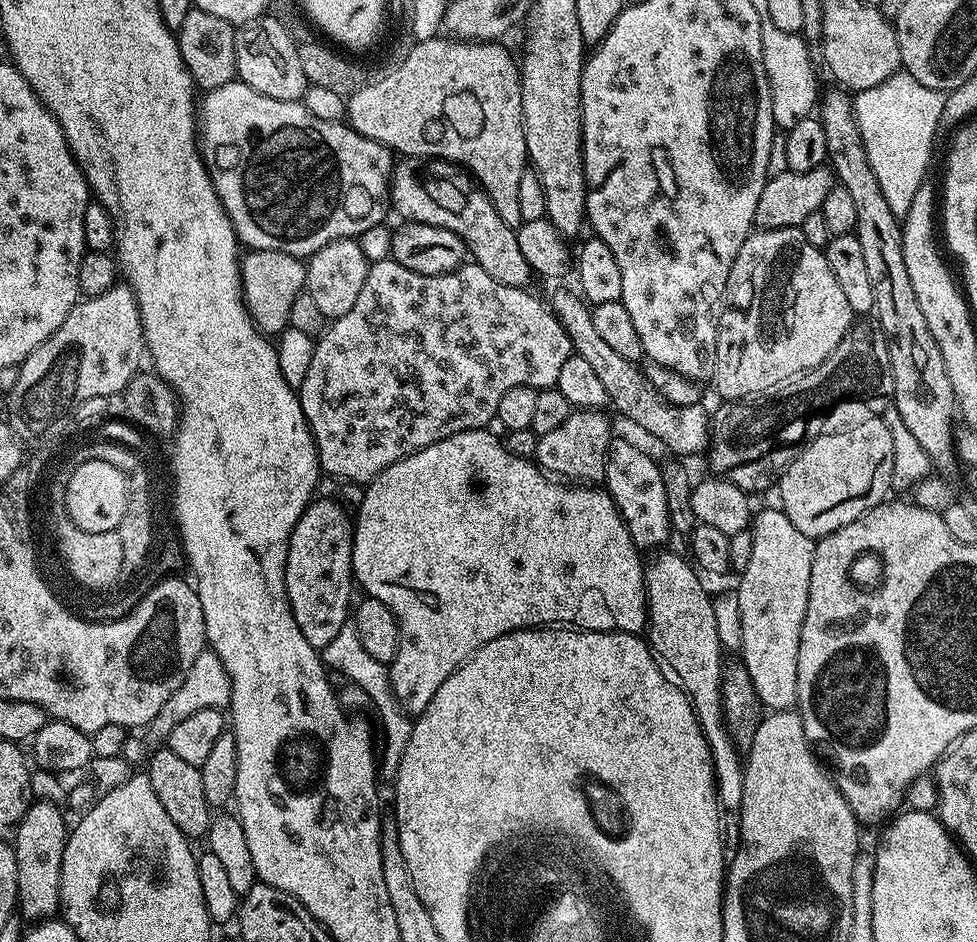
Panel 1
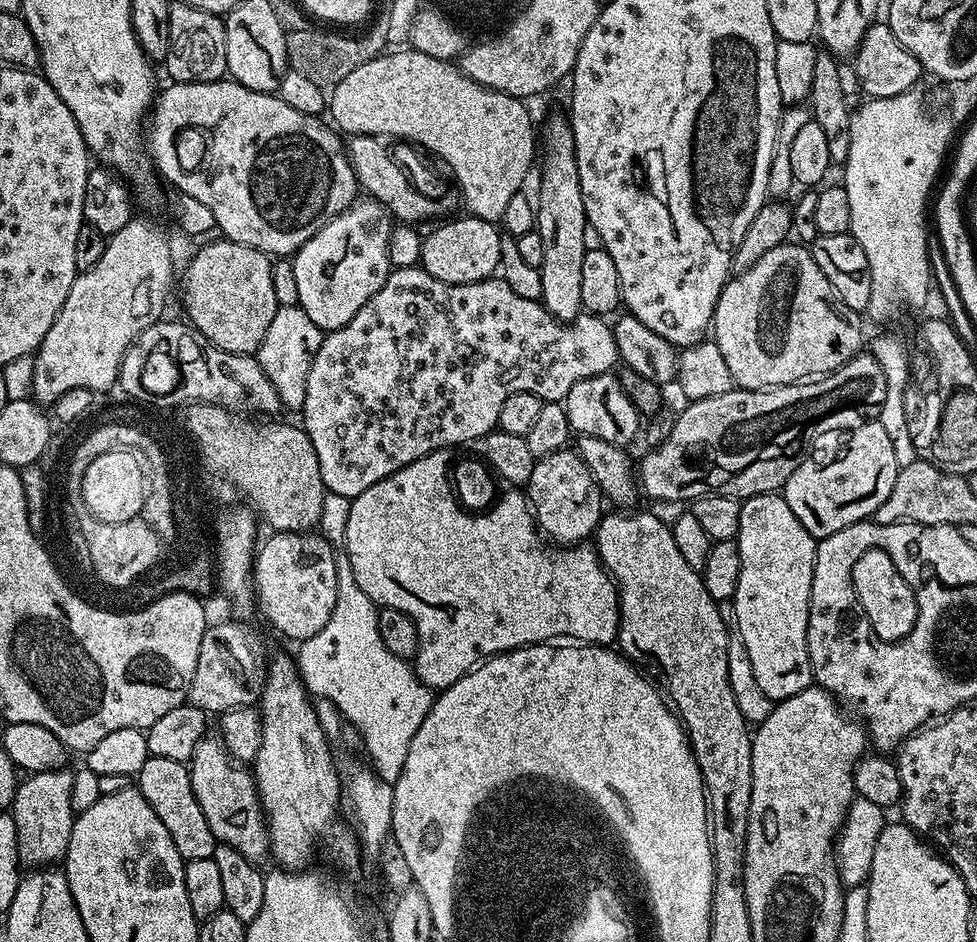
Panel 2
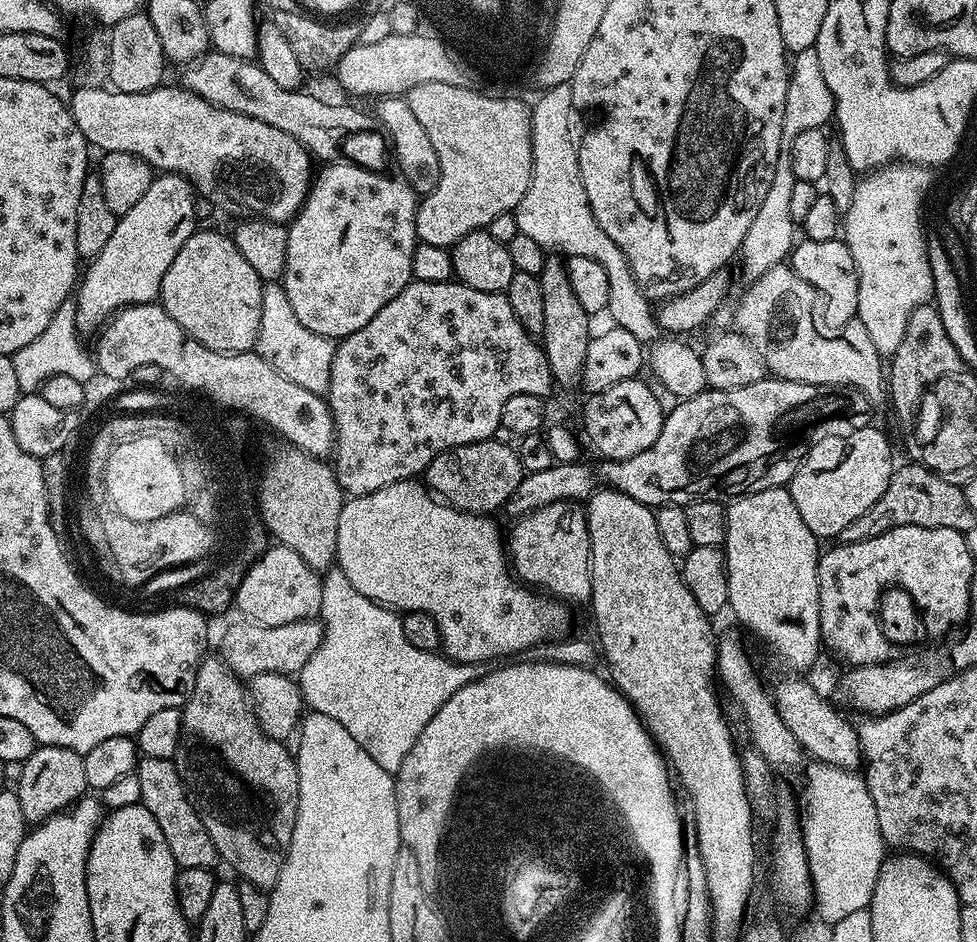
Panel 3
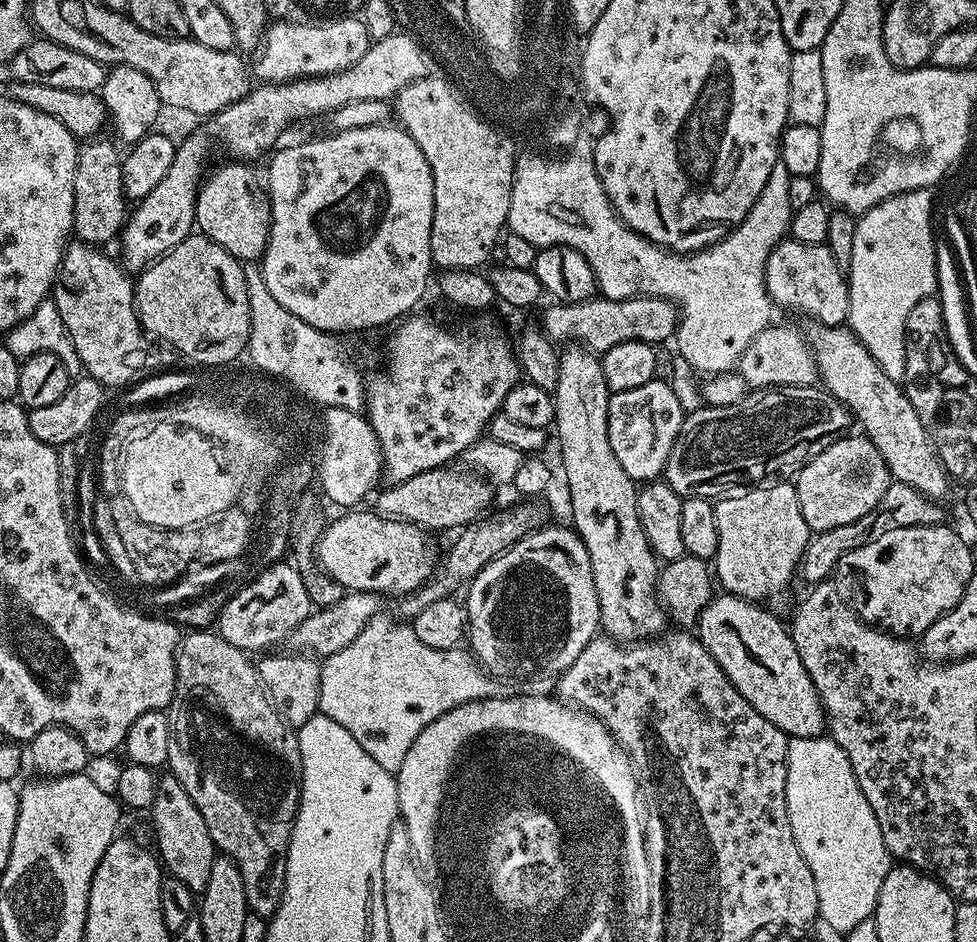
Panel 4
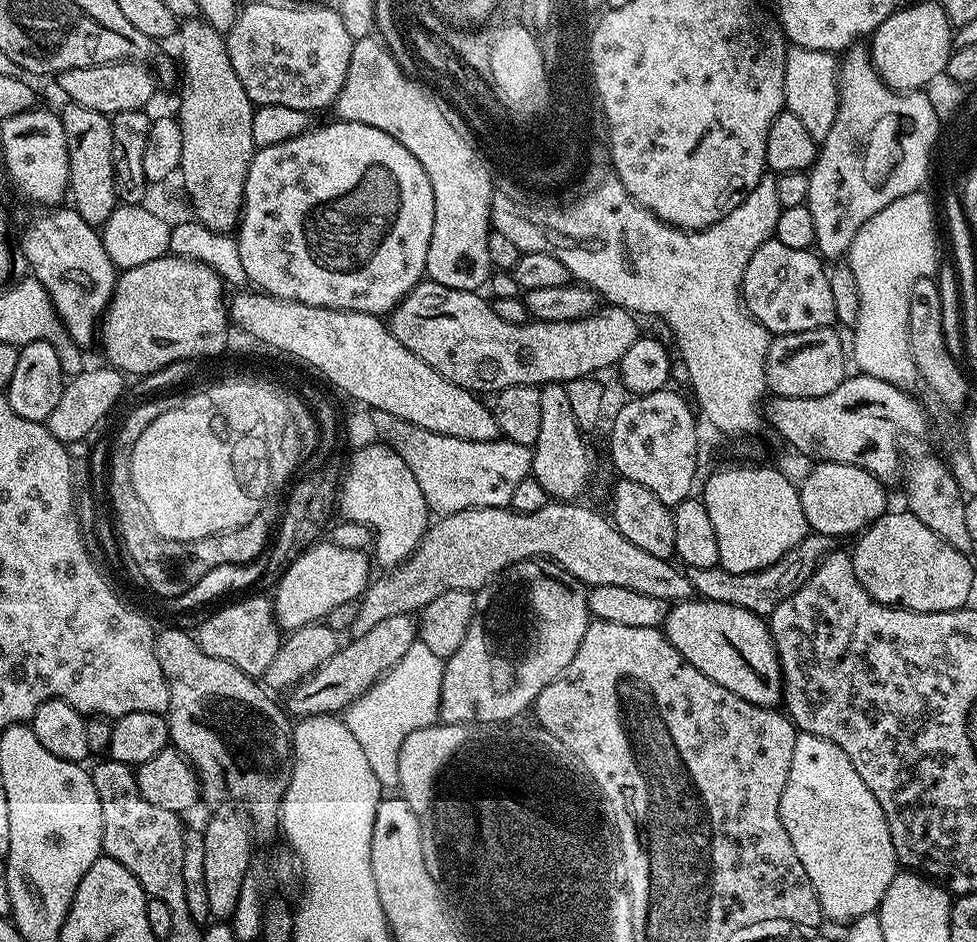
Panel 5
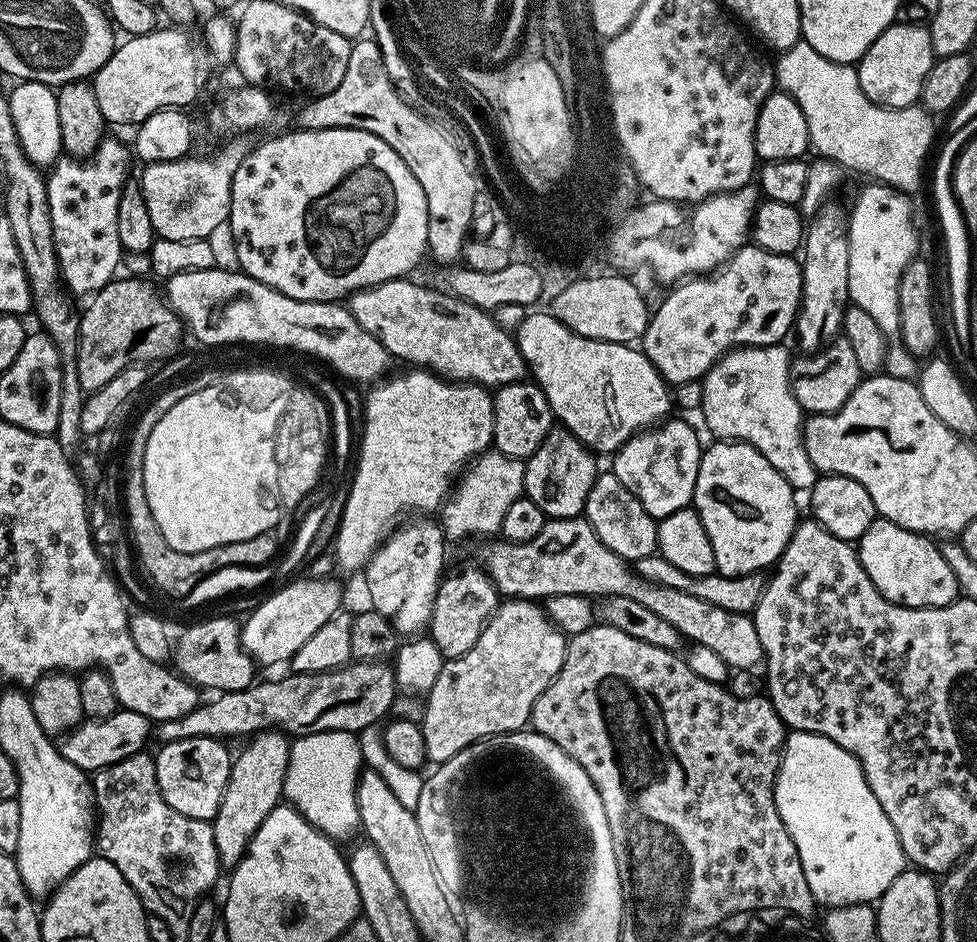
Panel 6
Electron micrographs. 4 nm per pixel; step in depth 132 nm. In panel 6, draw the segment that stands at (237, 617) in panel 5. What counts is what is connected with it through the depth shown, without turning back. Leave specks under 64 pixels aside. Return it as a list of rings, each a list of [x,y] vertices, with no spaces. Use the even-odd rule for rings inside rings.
[[[212,616],[209,620],[200,620],[197,624],[192,624],[177,639],[174,644],[174,668],[179,675],[185,680],[199,686],[201,689],[216,688],[217,693],[221,692],[237,692],[238,690],[246,690],[257,679],[257,665],[251,656],[245,652],[240,644],[241,625],[236,624],[228,616]]]

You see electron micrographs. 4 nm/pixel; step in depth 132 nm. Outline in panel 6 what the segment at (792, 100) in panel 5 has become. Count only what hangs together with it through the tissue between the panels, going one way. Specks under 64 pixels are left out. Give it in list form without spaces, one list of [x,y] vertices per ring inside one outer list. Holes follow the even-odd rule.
[[[801,40],[777,57],[777,85],[783,92],[790,94],[805,115],[806,126],[810,132],[809,151],[819,159],[831,160],[832,163],[864,174],[867,179],[897,188],[905,194],[913,194],[922,180],[924,162],[934,140],[935,117],[925,111],[923,105],[888,108],[874,103],[866,97],[858,81],[855,67],[851,64],[840,64],[832,59],[823,58],[809,43]]]

